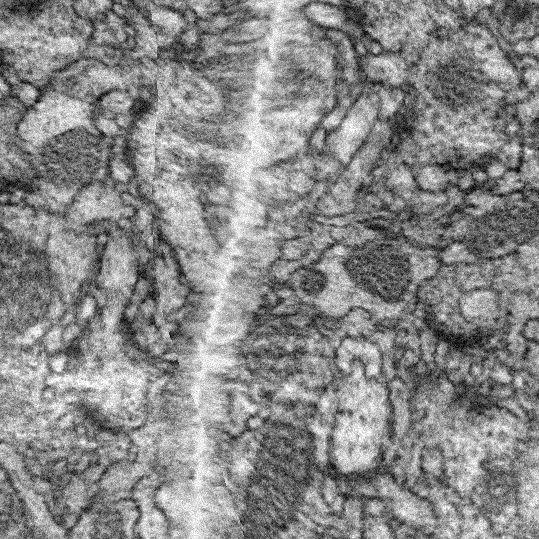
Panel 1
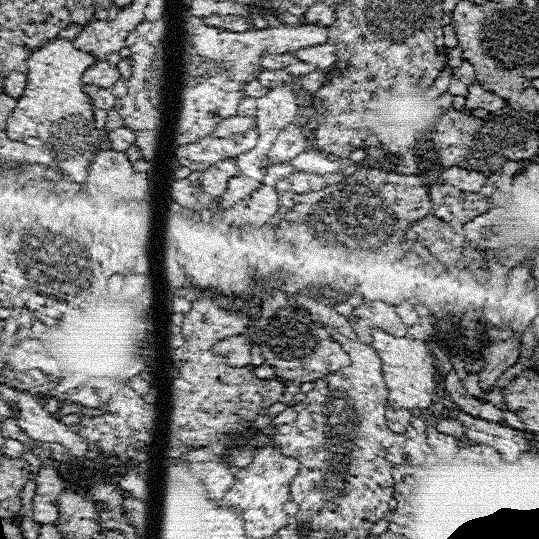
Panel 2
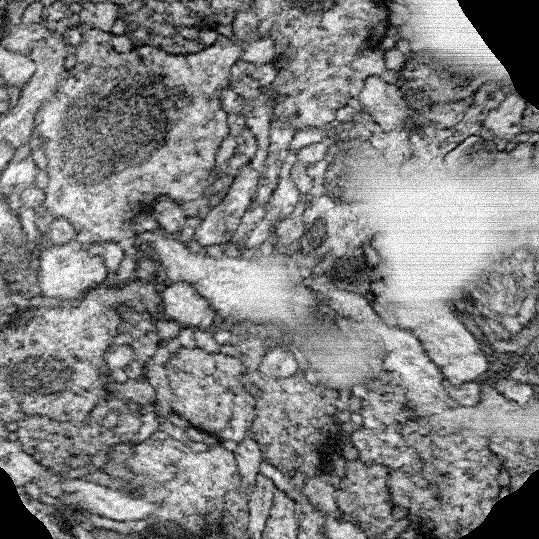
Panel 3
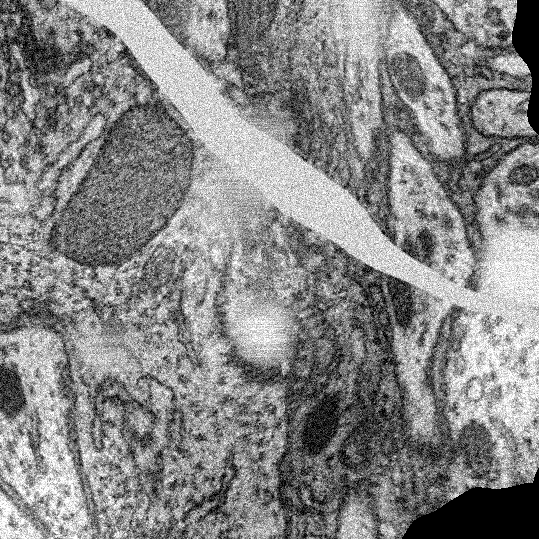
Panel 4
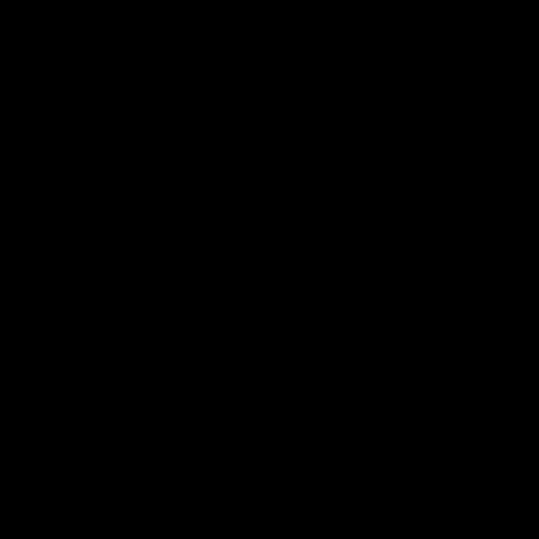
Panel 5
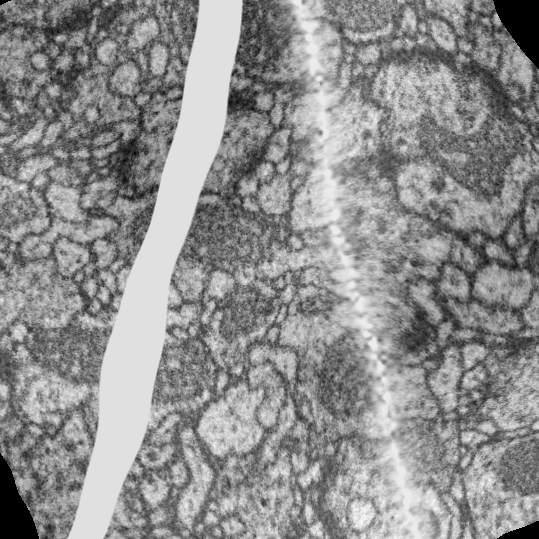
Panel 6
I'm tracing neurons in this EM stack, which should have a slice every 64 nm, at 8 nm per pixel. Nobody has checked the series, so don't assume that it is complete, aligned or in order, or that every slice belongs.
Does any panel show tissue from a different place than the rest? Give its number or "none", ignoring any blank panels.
4

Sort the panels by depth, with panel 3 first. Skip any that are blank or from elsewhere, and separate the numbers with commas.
3, 2, 1, 6

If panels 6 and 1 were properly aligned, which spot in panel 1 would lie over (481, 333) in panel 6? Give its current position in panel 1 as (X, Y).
(378, 164)

